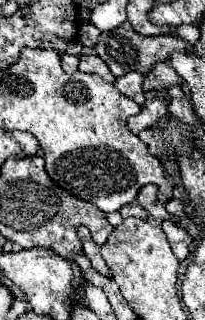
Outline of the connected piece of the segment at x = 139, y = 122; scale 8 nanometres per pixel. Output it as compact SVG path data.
M164 89L146 93L146 103L144 103L142 111L128 119L130 131L138 135L142 129L152 127L160 117L164 117L168 113L168 105L170 105L170 99L168 99L168 93L164 93Z

